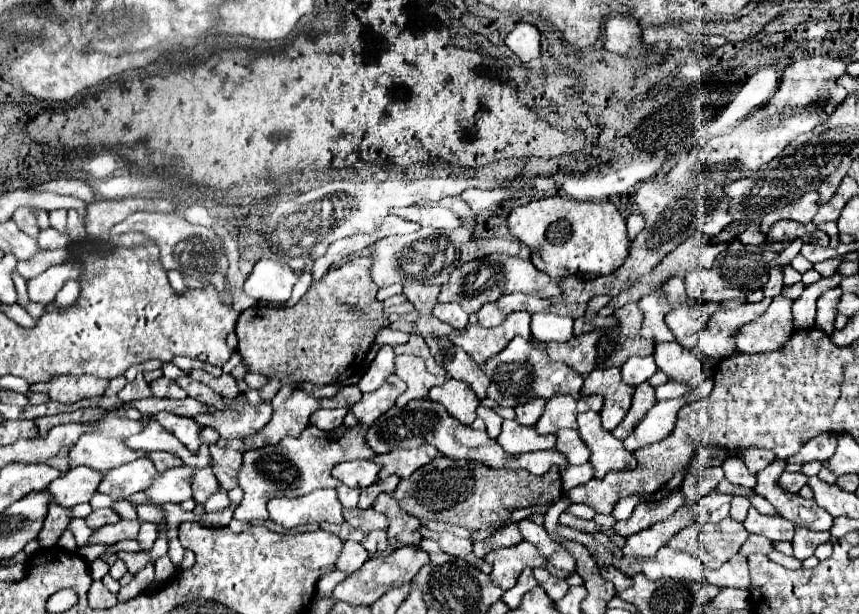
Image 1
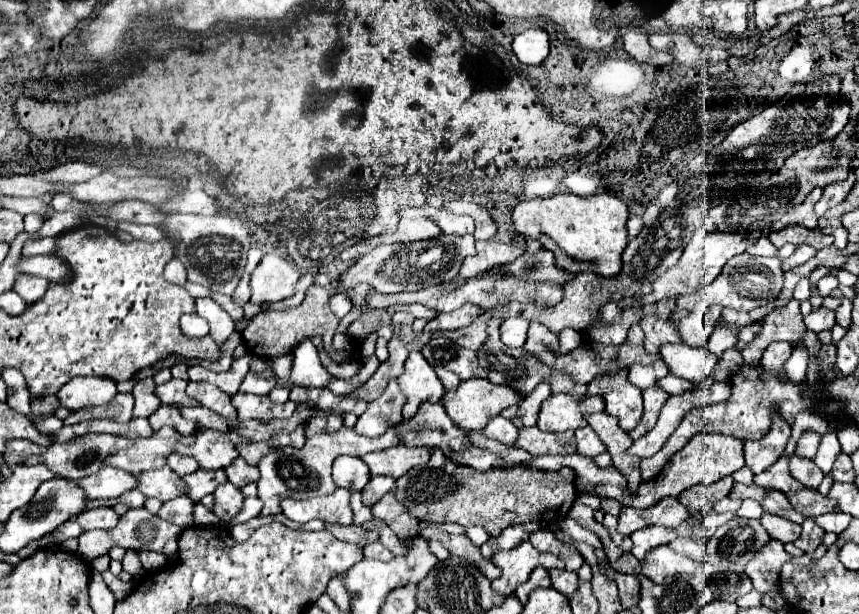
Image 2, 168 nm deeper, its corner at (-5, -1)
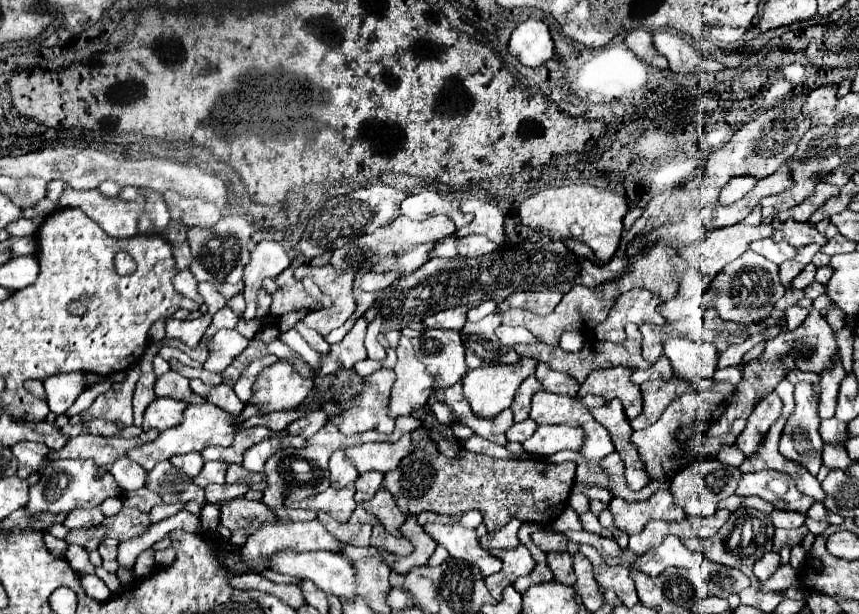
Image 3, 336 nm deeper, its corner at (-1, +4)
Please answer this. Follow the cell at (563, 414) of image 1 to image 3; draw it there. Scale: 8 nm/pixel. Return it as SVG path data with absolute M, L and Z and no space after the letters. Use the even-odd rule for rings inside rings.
M538 391L532 397L530 419L534 419L538 425L562 423L562 425L580 427L584 421L590 421L592 415L584 407L584 403L576 397Z

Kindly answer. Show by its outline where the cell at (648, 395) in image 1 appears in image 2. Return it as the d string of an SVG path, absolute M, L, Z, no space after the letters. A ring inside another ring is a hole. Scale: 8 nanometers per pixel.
M658 386L646 388L642 394L644 394L644 414L642 414L640 424L638 424L634 430L628 432L632 440L642 438L646 432L650 432L650 430L654 428L654 424L656 424L656 420L658 420L658 414L660 414L660 408L664 406L664 402L666 402L668 396L670 396L670 394L666 394L666 392L664 392L662 388L658 388Z

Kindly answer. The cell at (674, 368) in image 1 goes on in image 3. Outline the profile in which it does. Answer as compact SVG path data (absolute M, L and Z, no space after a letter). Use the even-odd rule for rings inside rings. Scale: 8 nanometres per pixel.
M666 339L662 343L664 355L670 359L676 375L684 379L706 379L716 371L718 351L710 343L694 343L690 339Z

